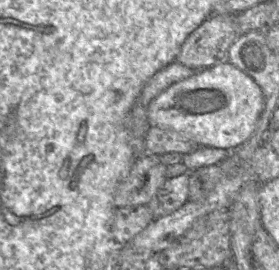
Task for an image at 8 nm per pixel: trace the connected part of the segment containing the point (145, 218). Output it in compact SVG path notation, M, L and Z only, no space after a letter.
M146 205L116 208L111 224L114 244L128 245L154 220L151 210Z

